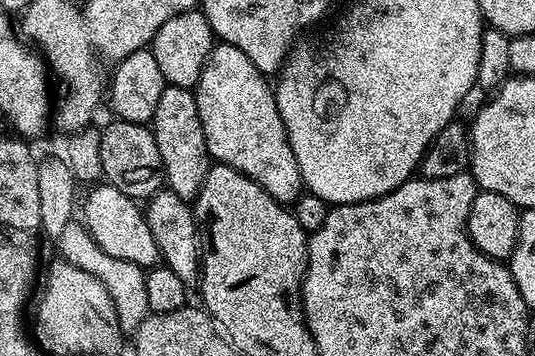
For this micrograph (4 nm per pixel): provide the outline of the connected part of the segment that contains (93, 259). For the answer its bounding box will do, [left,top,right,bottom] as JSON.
[57,219,149,334]

